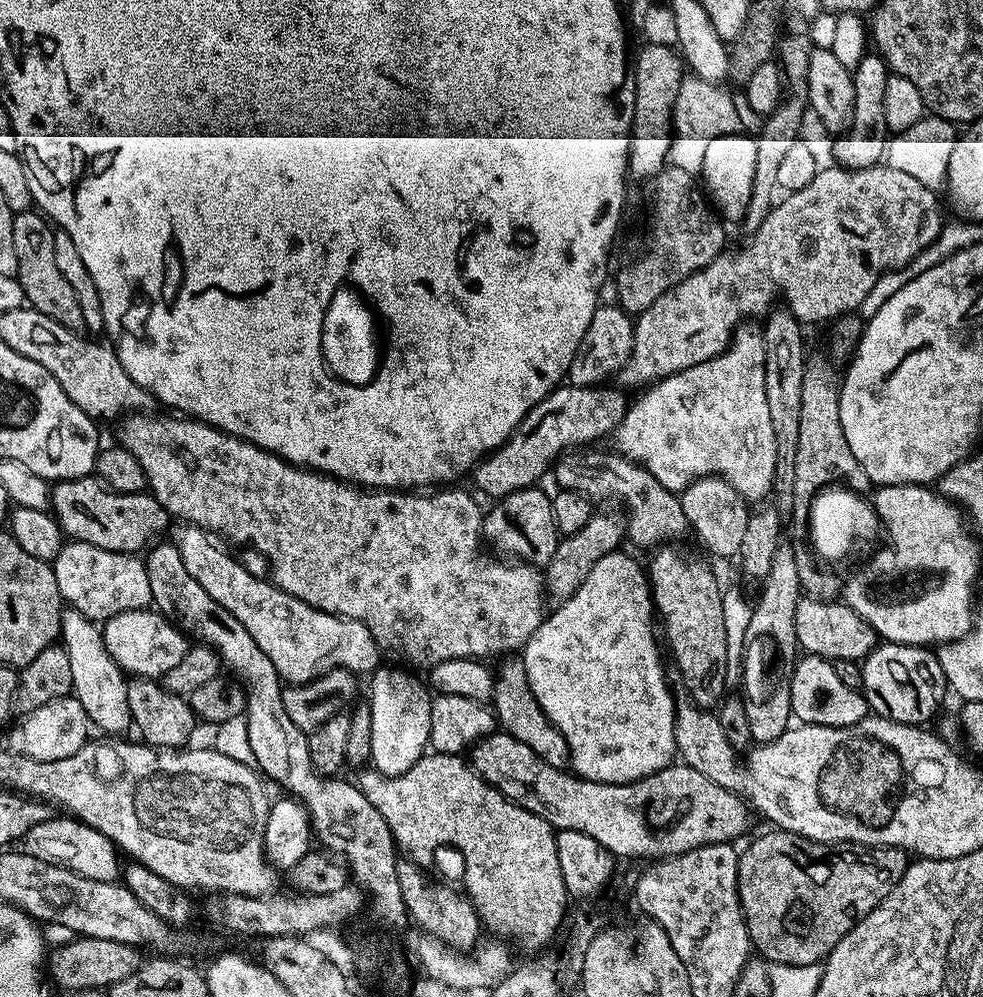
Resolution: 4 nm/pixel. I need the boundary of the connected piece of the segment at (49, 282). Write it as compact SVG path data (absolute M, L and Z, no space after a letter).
M29 210L13 215L14 254L18 258L16 280L22 286L27 307L46 314L46 318L54 318L62 326L72 332L79 333L84 328L82 309L78 306L78 298L74 295L70 282L66 282L58 270L54 259L54 228L39 211Z

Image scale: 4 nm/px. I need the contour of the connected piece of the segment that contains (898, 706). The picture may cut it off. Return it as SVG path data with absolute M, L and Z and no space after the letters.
M877 643L872 653L862 662L862 689L869 709L875 715L886 716L899 724L927 725L928 719L940 708L944 695L949 695L948 676L942 670L939 655L928 646L919 644L889 644Z

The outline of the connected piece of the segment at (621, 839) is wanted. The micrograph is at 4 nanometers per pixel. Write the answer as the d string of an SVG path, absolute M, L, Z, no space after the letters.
M503 730L493 731L492 735L476 741L471 745L471 752L472 769L487 784L497 788L506 799L522 806L522 810L530 810L530 814L538 814L538 818L545 820L554 830L578 830L578 834L590 834L590 838L594 838L598 846L606 846L606 850L616 858L625 856L628 860L652 862L657 858L681 856L683 852L707 844L736 842L748 828L750 808L744 797L726 790L726 786L717 786L710 782L710 778L698 774L698 770L683 762L669 763L641 780L608 784L612 782L577 778L571 771L550 766L550 762L530 750L526 742L518 742L518 738Z

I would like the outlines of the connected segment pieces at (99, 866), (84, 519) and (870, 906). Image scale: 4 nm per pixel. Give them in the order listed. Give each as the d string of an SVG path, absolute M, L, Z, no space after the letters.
M56 814L46 822L38 822L38 826L31 828L24 836L22 848L34 858L42 858L42 862L62 866L74 874L82 874L98 882L119 881L122 876L122 856L112 840L67 814Z
M95 475L53 483L50 488L50 512L60 524L63 535L69 541L81 540L90 546L102 546L102 550L131 552L133 554L143 553L149 547L150 542L163 537L160 535L167 530L168 523L170 523L167 510L147 491L135 492L134 494L114 492L112 489L104 487Z
M771 830L765 836L760 836L745 852L738 856L738 894L740 895L740 909L744 912L744 921L748 927L748 937L752 939L753 949L765 956L768 964L781 964L782 966L810 966L820 964L829 952L838 946L838 942L852 929L866 914L870 914L894 890L894 886L906 874L910 863L909 853L903 848L882 848L879 846L849 846L843 842L838 844L823 844L817 840L808 840L793 832Z

